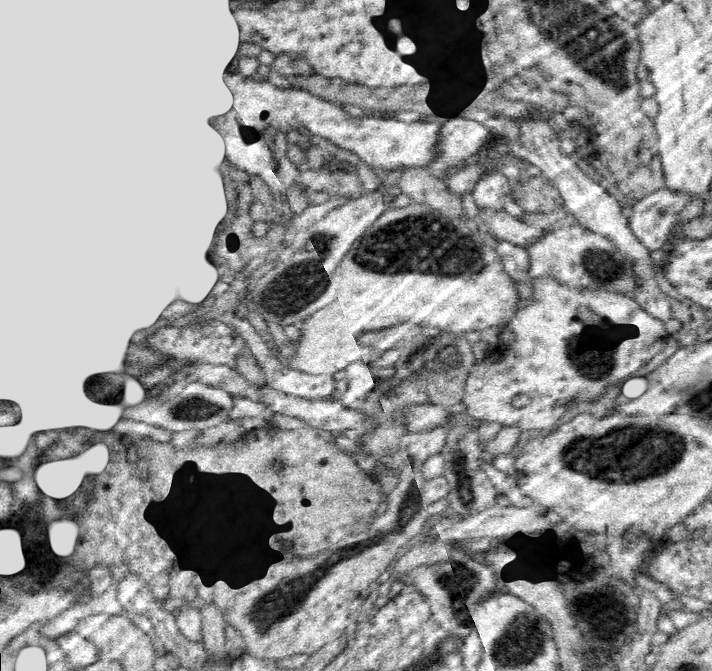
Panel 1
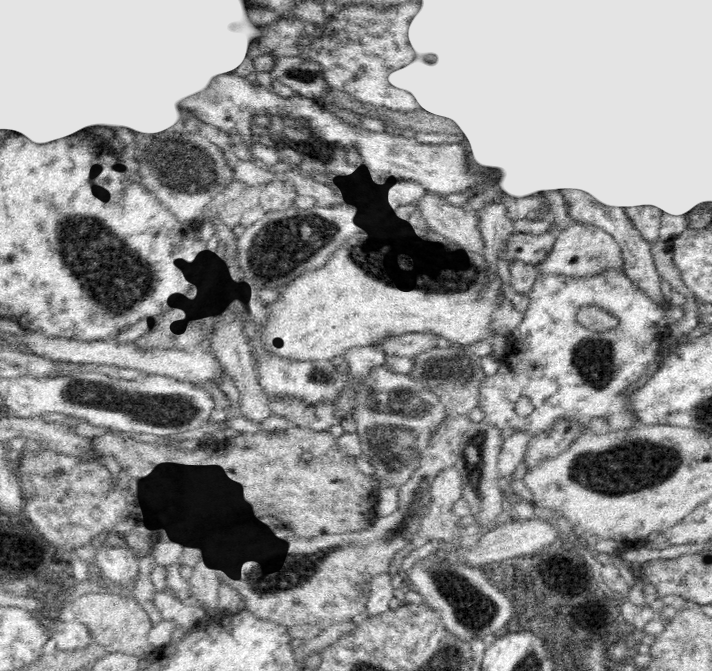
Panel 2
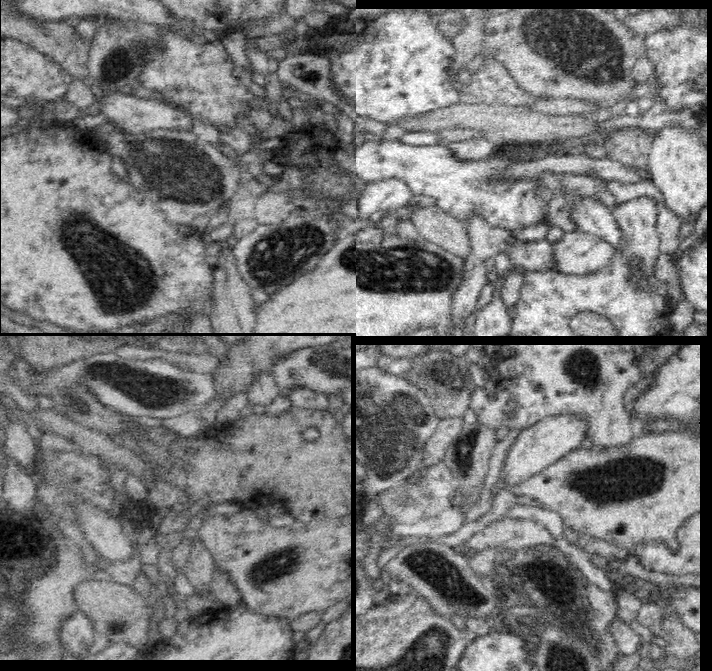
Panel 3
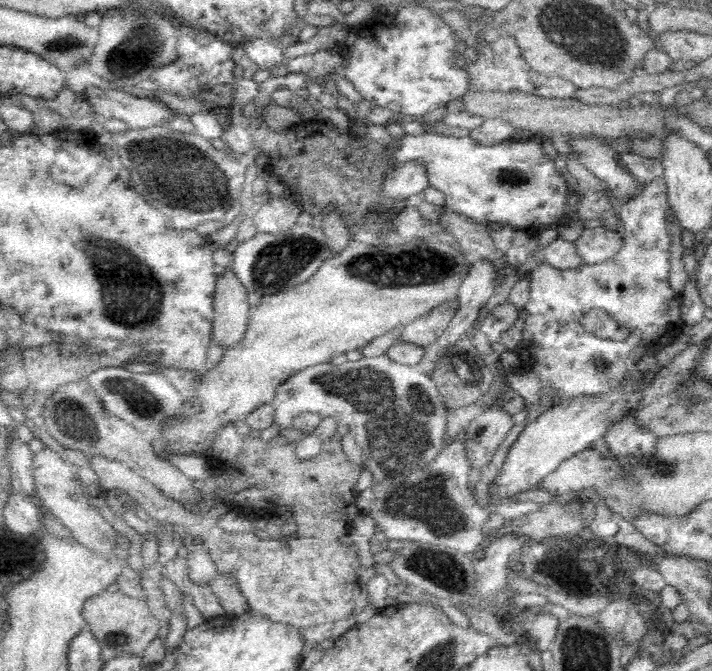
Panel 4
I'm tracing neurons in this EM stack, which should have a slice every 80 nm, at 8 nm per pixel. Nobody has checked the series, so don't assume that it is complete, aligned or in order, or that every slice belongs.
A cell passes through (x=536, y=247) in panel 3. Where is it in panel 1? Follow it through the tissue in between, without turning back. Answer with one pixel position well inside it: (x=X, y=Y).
(x=506, y=227)

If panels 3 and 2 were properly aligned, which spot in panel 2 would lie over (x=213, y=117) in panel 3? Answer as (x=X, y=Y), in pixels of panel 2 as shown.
(x=211, y=112)

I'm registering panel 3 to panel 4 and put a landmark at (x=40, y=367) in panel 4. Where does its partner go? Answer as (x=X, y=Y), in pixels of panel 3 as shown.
(x=32, y=352)

